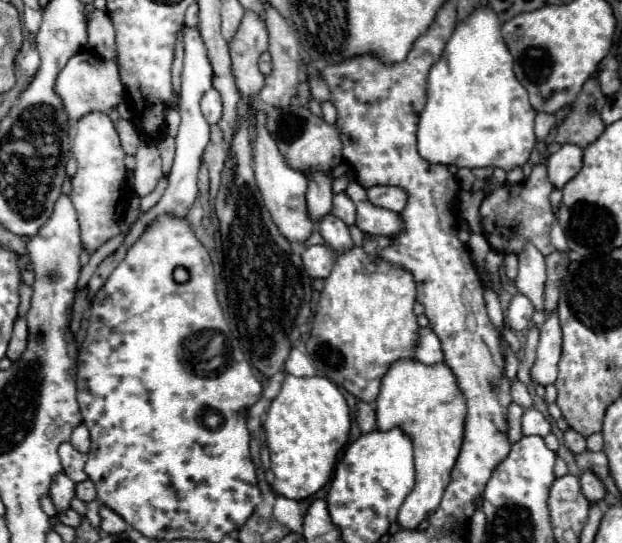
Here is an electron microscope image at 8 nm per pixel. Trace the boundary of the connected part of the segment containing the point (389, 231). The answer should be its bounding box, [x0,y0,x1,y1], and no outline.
[345,181,403,237]

